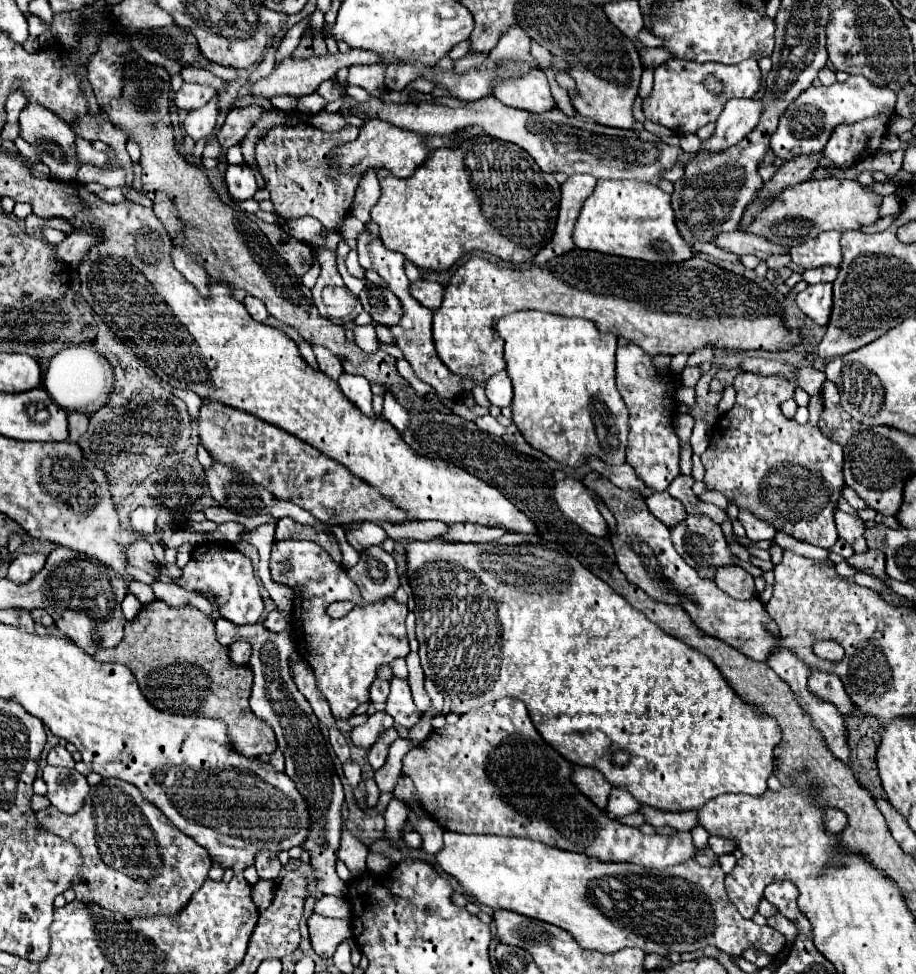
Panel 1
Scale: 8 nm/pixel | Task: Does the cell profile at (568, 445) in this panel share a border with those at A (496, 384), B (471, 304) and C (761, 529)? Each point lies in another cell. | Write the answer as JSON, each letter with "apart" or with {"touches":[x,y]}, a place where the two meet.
{"A":{"touches":[511,384]},"B":{"touches":[545,312]},"C":"apart"}

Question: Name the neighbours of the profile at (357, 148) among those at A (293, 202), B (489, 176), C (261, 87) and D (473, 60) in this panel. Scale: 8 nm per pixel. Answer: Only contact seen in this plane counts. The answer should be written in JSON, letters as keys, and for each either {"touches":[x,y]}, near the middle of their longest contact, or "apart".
{"A":{"touches":[338,147]},"B":{"touches":[408,176]},"C":"apart","D":"apart"}

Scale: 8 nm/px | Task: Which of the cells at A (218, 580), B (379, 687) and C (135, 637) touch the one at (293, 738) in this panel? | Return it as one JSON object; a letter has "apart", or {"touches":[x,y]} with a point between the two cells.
{"A":{"touches":[236,624]},"B":"apart","C":{"touches":[255,713]}}

